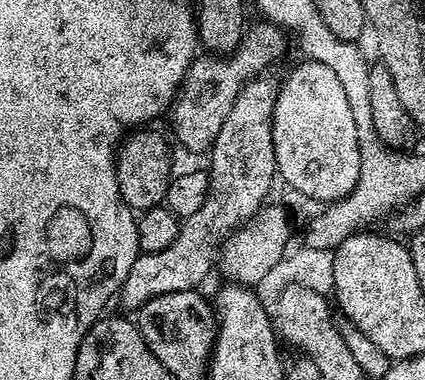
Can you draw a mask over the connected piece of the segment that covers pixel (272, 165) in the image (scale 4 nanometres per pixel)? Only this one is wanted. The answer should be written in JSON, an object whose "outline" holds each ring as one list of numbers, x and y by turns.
{"outline":[[262,73,254,79,250,79,239,93,237,100,231,105,233,114,228,115,223,122,223,129,215,137,209,159,209,196,204,197,199,210,191,217,186,218,180,224,180,231,173,244,167,246,162,252,147,252,138,254,131,265,131,273,123,281,119,292,119,300,132,313,140,312,141,307,147,301,151,301,160,295,167,293,179,293,180,291,192,291,200,288,201,282,215,271,215,256,219,251,219,235,216,231,221,227,221,218,224,217,230,228,236,229,261,210,269,190,273,187,273,178,278,178,279,172,275,161,275,145,273,144,273,110,279,90,278,80,268,79,269,75]]}

